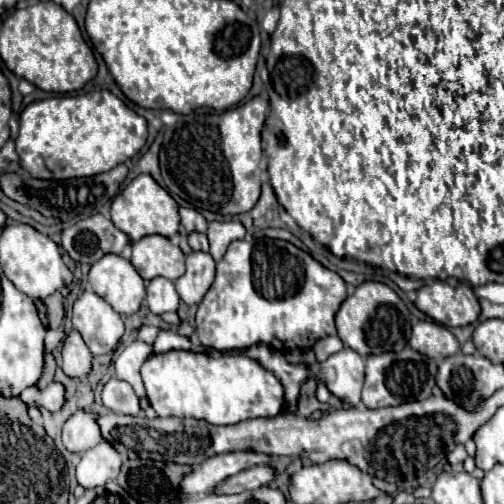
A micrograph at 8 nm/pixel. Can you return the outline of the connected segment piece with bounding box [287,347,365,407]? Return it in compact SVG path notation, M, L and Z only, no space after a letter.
M345 347L339 353L331 355L327 361L317 363L313 351L301 353L297 355L297 351L287 355L287 361L297 363L297 361L305 361L305 363L313 363L311 371L323 379L323 383L327 385L327 389L339 397L343 403L351 405L351 407L359 407L361 403L361 389L363 389L363 367L365 361L359 353L355 353L353 349Z

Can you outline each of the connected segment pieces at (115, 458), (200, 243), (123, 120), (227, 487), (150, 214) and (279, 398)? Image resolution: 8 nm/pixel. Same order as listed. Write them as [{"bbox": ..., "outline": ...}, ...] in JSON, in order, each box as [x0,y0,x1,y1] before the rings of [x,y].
[{"bbox":[77,441,121,489],"outline":[[[101,441],[97,447],[85,451],[77,465],[77,481],[85,489],[95,489],[117,479],[121,469],[119,453],[107,443]]]},{"bbox":[189,233,209,251],"outline":[[[191,233],[189,237],[189,245],[193,251],[209,251],[209,241],[207,241],[207,235],[205,233]]]},{"bbox":[15,91,147,179],"outline":[[[91,91],[85,95],[63,95],[33,101],[25,107],[19,119],[19,137],[15,141],[19,163],[37,179],[71,179],[71,177],[93,177],[111,171],[115,165],[135,157],[147,141],[147,121],[129,109],[111,91]]]},{"bbox":[217,463,275,493],"outline":[[[267,463],[267,465],[257,465],[251,467],[243,473],[237,473],[229,479],[225,479],[221,483],[221,487],[217,489],[217,493],[241,493],[245,489],[259,489],[267,483],[271,483],[275,479],[275,469]]]},{"bbox":[111,175,179,241],"outline":[[[137,175],[111,203],[111,219],[117,229],[129,235],[131,241],[139,241],[147,235],[173,237],[179,233],[179,211],[175,199],[157,185],[151,175]]]},{"bbox":[141,351,287,425],"outline":[[[167,351],[161,355],[155,353],[145,361],[141,375],[147,399],[159,417],[193,417],[193,419],[203,419],[211,425],[235,425],[245,419],[275,417],[287,409],[281,381],[271,371],[267,371],[259,361],[245,355],[239,357],[225,355],[221,359],[213,359],[205,353],[195,353],[195,351]]]}]

